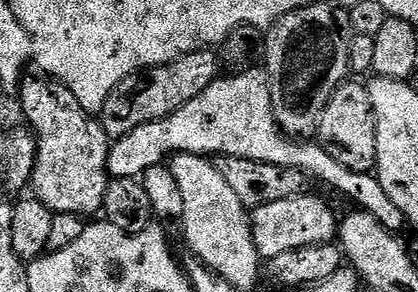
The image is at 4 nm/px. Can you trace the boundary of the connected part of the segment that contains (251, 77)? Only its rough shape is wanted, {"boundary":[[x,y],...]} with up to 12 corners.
{"boundary":[[262,70],[214,79],[160,123],[114,140],[111,179],[174,155],[298,167],[382,216],[315,141],[292,141]]}

